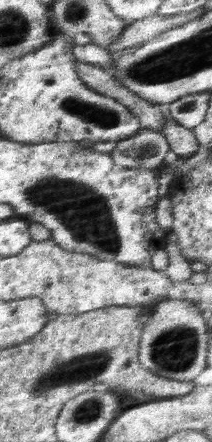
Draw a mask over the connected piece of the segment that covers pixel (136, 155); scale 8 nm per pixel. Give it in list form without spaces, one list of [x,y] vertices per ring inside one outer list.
[[[143,128],[133,137],[121,140],[111,152],[115,164],[131,169],[160,169],[172,150],[163,132]]]

